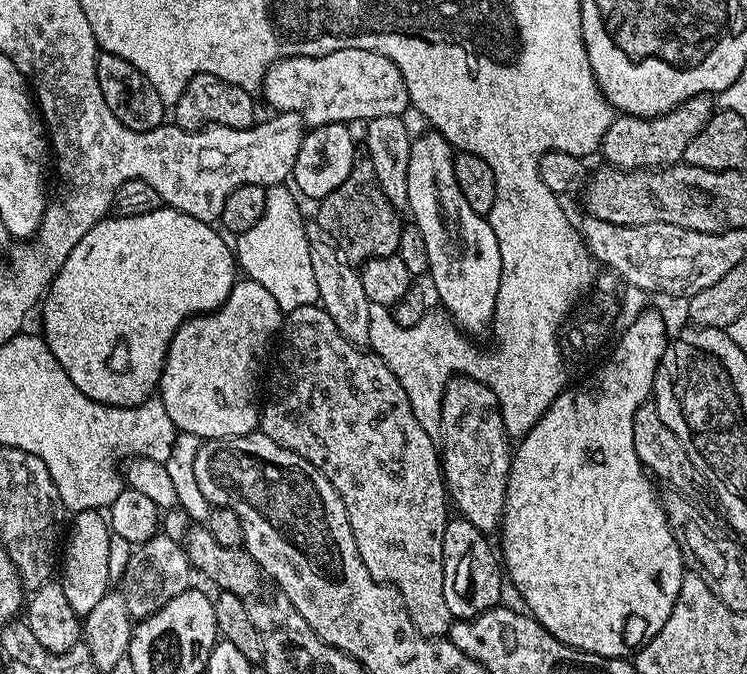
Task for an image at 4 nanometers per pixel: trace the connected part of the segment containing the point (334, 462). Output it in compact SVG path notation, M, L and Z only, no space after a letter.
M319 303L298 306L298 310L287 313L282 320L282 340L284 345L280 348L280 369L272 380L272 393L266 396L262 404L260 414L259 431L265 432L278 446L306 458L310 466L314 466L334 486L338 498L342 498L342 506L346 506L346 514L350 518L350 530L354 534L354 542L358 546L358 554L370 570L370 578L374 578L383 584L391 584L399 590L406 602L406 610L410 614L410 622L423 634L433 638L447 637L449 628L454 623L450 614L450 606L446 606L446 594L442 594L442 582L444 581L444 551L442 550L442 538L450 519L450 500L446 495L444 486L444 473L440 462L437 441L433 433L422 430L418 418L414 418L414 410L410 406L410 400L398 378L391 372L390 367L371 350L365 350L356 344L350 343L342 336L326 309Z

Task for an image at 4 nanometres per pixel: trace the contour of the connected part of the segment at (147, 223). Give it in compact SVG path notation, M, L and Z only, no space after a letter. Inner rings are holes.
M162 206L158 210L150 210L150 214L138 214L137 216L121 216L119 214L109 215L107 218L99 220L70 250L66 262L56 271L56 277L48 286L48 291L42 300L44 308L44 329L42 335L45 343L48 344L50 354L58 358L58 366L66 370L70 382L86 394L96 404L110 404L114 408L129 408L138 406L142 402L153 399L154 393L160 386L160 375L166 362L166 354L174 334L185 320L191 316L203 316L206 312L213 312L216 308L221 308L230 294L230 290L236 285L238 279L238 265L233 249L223 240L225 237L219 231L215 232L213 225L207 220L199 220L190 214L180 212L176 208Z

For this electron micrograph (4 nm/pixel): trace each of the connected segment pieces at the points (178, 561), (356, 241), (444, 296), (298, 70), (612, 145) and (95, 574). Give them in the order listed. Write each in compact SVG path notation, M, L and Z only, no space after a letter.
M166 534L151 536L145 544L137 544L131 549L132 557L124 564L124 585L122 591L126 598L126 610L133 621L145 620L150 614L162 610L170 598L178 598L190 587L191 576L194 576L192 563L184 552L181 541L172 540Z
M367 154L357 155L346 182L342 182L342 186L338 186L338 190L334 190L329 196L319 201L315 208L316 216L314 216L314 222L321 228L333 247L337 249L349 264L360 266L366 260L396 255L398 238L400 237L400 229L402 227L401 213L389 202L386 194L382 194L374 174L374 162L370 162Z
M428 130L425 136L417 135L410 146L407 211L412 212L411 219L418 230L422 230L422 238L426 238L427 275L432 276L436 296L444 303L441 304L443 311L467 333L487 333L498 302L498 286L502 278L502 254L498 254L498 238L494 238L494 230L487 219L474 214L466 198L462 198L458 178L454 178L454 149L447 138L435 130Z
M357 48L334 50L325 56L291 56L285 60L277 60L264 74L263 92L272 110L298 113L309 129L323 124L351 125L352 120L367 122L374 118L404 116L408 104L410 105L408 87L402 78L402 70L398 70L396 63L374 50Z
M707 95L690 98L661 116L617 115L604 135L602 153L608 159L605 161L611 167L625 170L651 170L679 164L684 159L686 146L690 146L690 138L702 132L706 122L712 120L713 111L713 97Z
M99 511L77 512L71 517L70 531L62 548L64 577L59 577L58 583L70 606L74 606L76 615L81 618L88 616L97 602L102 602L104 595L110 591L108 579L112 576L112 544L114 545L112 529Z

